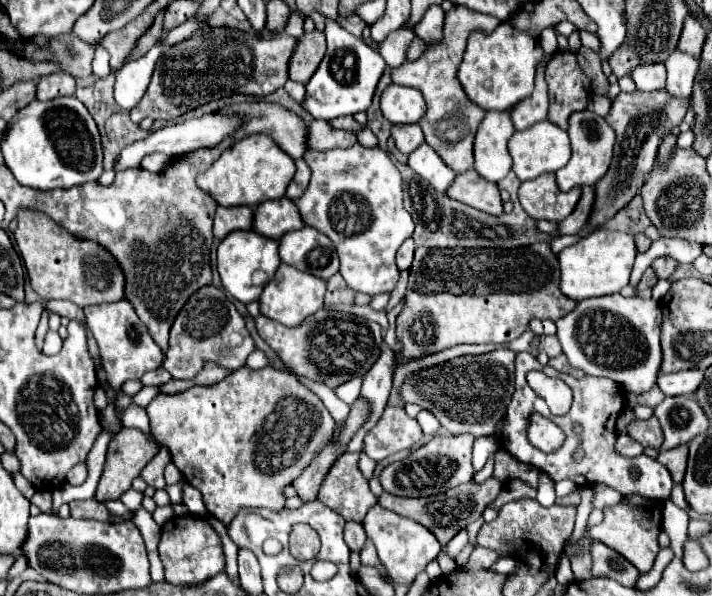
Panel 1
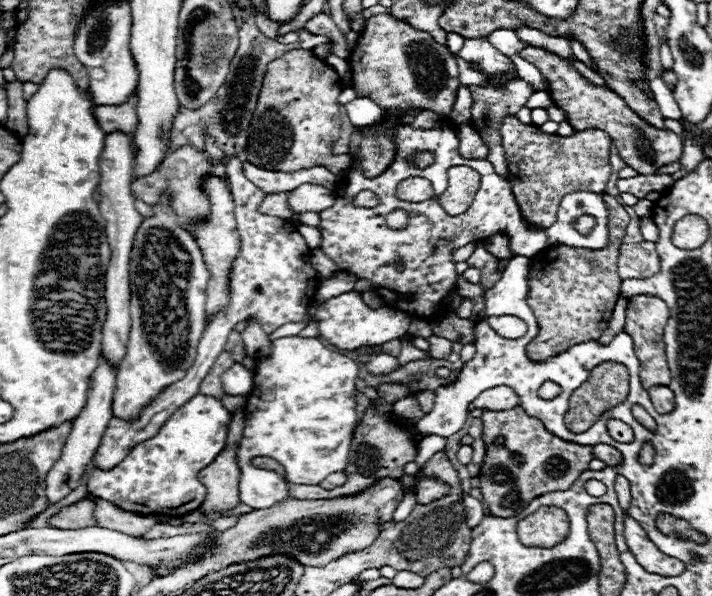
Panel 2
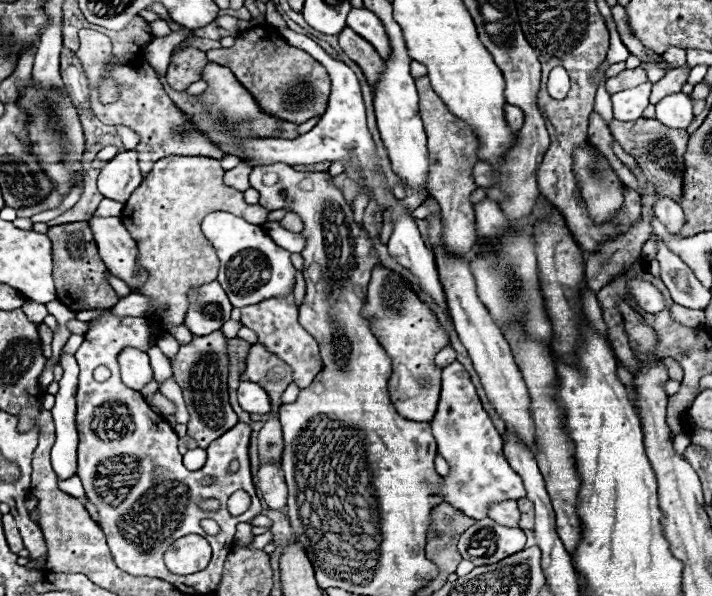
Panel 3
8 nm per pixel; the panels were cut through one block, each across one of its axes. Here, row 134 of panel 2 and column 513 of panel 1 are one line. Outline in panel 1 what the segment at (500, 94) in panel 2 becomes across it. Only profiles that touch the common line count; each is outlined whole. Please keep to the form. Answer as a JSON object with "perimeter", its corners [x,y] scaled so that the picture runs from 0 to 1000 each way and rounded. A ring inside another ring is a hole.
{"perimeter":[[[719,805],[719,809],[708,812],[705,826],[699,829],[699,836],[697,836],[697,842],[694,842],[691,849],[699,856],[699,852],[705,852],[711,842],[716,842],[716,839],[730,839],[730,836],[753,836],[753,822],[744,819],[742,812],[736,812],[733,805]]]}

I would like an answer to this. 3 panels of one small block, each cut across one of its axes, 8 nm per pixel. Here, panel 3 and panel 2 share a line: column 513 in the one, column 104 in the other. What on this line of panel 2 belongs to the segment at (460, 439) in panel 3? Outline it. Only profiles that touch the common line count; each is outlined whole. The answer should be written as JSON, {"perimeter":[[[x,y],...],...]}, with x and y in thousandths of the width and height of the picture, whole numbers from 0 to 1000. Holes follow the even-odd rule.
{"perimeter":[[[275,661],[228,711],[216,735],[188,748],[177,772],[171,772],[163,785],[132,785],[121,805],[124,826],[188,862],[264,862],[275,856],[289,836],[289,815],[278,809],[278,792],[312,758],[317,745],[320,708],[323,691],[312,681],[309,671]]]}

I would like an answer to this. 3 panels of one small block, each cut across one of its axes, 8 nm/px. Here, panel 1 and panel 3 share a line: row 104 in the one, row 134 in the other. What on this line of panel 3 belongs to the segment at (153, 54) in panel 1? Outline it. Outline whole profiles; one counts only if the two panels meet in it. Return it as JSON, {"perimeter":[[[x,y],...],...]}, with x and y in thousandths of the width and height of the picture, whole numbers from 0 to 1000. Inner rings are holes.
{"perimeter":[[[163,211],[163,215],[166,215],[166,225],[169,225],[171,238],[174,238],[174,252],[191,248],[191,242],[194,242],[194,228],[191,228],[183,215],[177,215],[177,211]]]}

